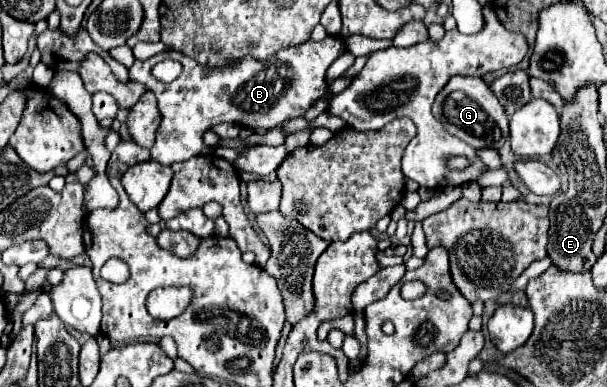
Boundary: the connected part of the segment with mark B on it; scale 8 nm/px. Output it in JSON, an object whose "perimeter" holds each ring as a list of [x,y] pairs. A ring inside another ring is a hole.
{"perimeter":[[[327,37],[323,41],[307,41],[299,47],[291,47],[285,51],[275,53],[271,59],[267,61],[255,61],[251,57],[243,57],[239,61],[239,65],[235,67],[225,67],[219,71],[209,73],[207,77],[203,75],[203,69],[189,59],[187,55],[179,53],[179,51],[163,51],[157,53],[155,57],[147,59],[147,61],[135,61],[131,65],[131,81],[135,83],[143,83],[149,91],[153,91],[157,95],[159,101],[159,113],[161,113],[161,125],[157,129],[157,141],[153,145],[153,153],[151,159],[163,165],[173,165],[173,163],[183,163],[195,155],[209,155],[211,149],[203,143],[203,133],[209,131],[211,127],[219,125],[219,123],[235,123],[235,125],[245,125],[245,127],[275,127],[281,121],[289,119],[289,117],[301,117],[305,115],[305,111],[327,93],[327,83],[325,83],[325,71],[327,67],[345,51],[345,43],[341,37]],[[163,59],[175,59],[183,65],[183,73],[179,79],[175,79],[173,83],[159,83],[153,75],[151,69],[157,61]]]}

